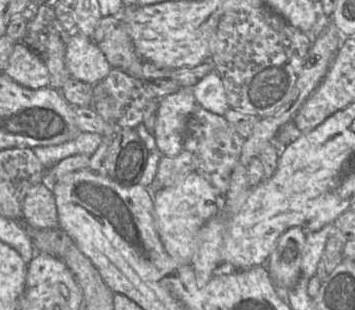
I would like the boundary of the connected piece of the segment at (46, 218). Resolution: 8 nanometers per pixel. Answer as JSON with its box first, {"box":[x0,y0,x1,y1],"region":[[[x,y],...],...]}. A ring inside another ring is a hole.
{"box":[22,184,59,229],"region":[[[44,184],[31,188],[22,202],[22,220],[30,229],[59,228],[55,197]]]}

